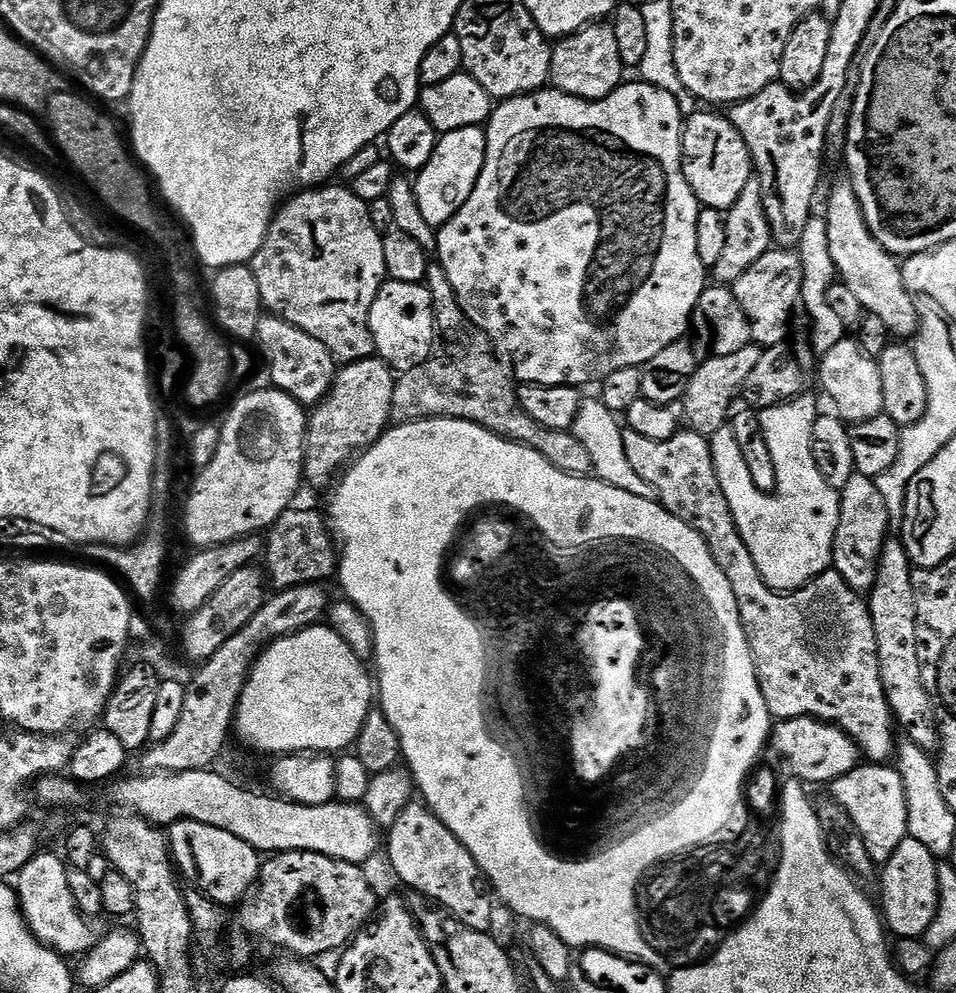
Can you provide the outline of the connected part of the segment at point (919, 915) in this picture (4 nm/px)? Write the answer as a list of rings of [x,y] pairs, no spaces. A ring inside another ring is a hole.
[[[908,835],[902,846],[898,846],[894,854],[890,854],[881,872],[878,876],[878,879],[880,878],[878,904],[882,909],[882,919],[887,931],[896,938],[914,938],[919,941],[927,933],[940,908],[938,857],[921,842]]]

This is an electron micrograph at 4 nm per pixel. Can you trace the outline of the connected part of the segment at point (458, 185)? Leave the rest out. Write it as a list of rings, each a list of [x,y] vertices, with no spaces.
[[[462,126],[462,130],[450,130],[437,139],[430,162],[426,162],[414,180],[422,218],[426,218],[432,228],[439,230],[446,222],[450,222],[450,218],[454,218],[454,214],[458,214],[458,210],[462,210],[470,198],[486,162],[487,145],[488,133],[483,127]]]

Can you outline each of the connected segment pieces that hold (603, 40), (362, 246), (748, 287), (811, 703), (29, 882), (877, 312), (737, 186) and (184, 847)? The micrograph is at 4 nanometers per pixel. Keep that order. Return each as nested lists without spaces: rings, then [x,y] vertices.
[[[611,23],[587,24],[582,30],[557,39],[552,44],[548,79],[551,87],[557,88],[559,92],[583,100],[605,100],[615,88],[620,87],[624,75],[626,69],[622,57],[618,55],[618,41],[614,38]]]
[[[317,186],[311,190],[305,190],[293,195],[291,199],[273,215],[272,225],[268,228],[268,233],[262,242],[262,246],[258,250],[258,254],[254,254],[254,258],[250,261],[250,267],[254,278],[258,278],[260,303],[271,315],[281,316],[286,322],[290,322],[294,326],[306,330],[306,334],[310,334],[310,338],[318,338],[318,342],[322,342],[322,346],[326,346],[326,350],[330,350],[330,354],[336,357],[337,361],[351,362],[353,360],[366,360],[369,359],[374,352],[372,346],[372,332],[368,328],[370,306],[374,306],[374,298],[378,294],[380,287],[384,285],[384,281],[388,275],[388,271],[386,270],[386,254],[384,253],[384,236],[382,235],[381,229],[377,228],[376,223],[372,221],[372,208],[370,205],[366,202],[362,202],[362,198],[358,198],[354,195],[351,187],[328,187],[332,186]]]
[[[770,250],[742,274],[735,284],[731,285],[733,294],[744,307],[748,321],[753,329],[764,336],[769,336],[769,341],[784,342],[789,339],[788,331],[792,328],[792,315],[796,308],[801,307],[802,301],[802,262],[799,255],[792,250]]]
[[[681,430],[666,442],[654,442],[654,438],[642,438],[642,434],[625,431],[624,445],[632,474],[649,484],[655,499],[667,512],[674,514],[674,518],[682,518],[682,522],[690,525],[704,539],[710,554],[714,554],[714,562],[718,562],[722,574],[726,574],[734,590],[734,598],[738,598],[738,614],[750,642],[756,677],[762,698],[766,698],[768,713],[776,720],[799,716],[827,720],[829,724],[837,724],[856,743],[865,761],[873,764],[891,761],[898,740],[896,736],[892,737],[894,717],[882,686],[878,642],[874,638],[874,622],[870,618],[865,597],[855,592],[842,578],[842,574],[835,570],[823,572],[797,592],[781,594],[766,586],[758,574],[758,566],[754,566],[754,558],[750,558],[746,542],[742,542],[742,534],[734,522],[734,514],[730,514],[726,494],[722,494],[722,486],[718,486],[709,437],[699,436],[691,430]]]
[[[44,850],[26,862],[26,866],[15,877],[14,887],[16,895],[20,897],[20,911],[24,914],[24,921],[36,938],[65,958],[79,957],[98,943],[98,932],[88,925],[91,923],[77,906],[74,894],[70,894],[69,869],[57,853],[56,856]]]
[[[843,183],[833,186],[832,193],[828,196],[828,213],[826,213],[830,258],[834,258],[836,275],[846,286],[850,286],[858,302],[862,302],[867,315],[877,316],[882,318],[882,322],[886,322],[893,337],[915,337],[920,327],[920,315],[916,313],[916,301],[904,285],[901,261],[890,255],[872,237],[851,183]]]
[[[697,110],[684,121],[684,140],[682,142],[682,166],[686,174],[686,182],[690,190],[694,190],[696,199],[705,208],[719,208],[727,210],[738,202],[738,194],[746,190],[746,182],[754,178],[752,167],[752,155],[738,130],[732,125],[731,119],[727,115],[719,116],[716,110]]]
[[[179,820],[177,824],[171,825],[166,837],[175,867],[180,872],[184,871],[185,878],[193,880],[196,883],[193,885],[215,904],[239,905],[256,887],[256,881],[260,878],[262,856],[255,848],[242,842],[242,838],[234,838],[234,834],[226,830],[193,820]]]

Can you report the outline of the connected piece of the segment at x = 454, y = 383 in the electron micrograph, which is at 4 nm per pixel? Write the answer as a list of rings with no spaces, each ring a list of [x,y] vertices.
[[[439,262],[429,263],[426,283],[432,295],[436,330],[442,344],[444,340],[444,349],[441,352],[439,349],[426,362],[414,366],[414,370],[403,373],[397,379],[392,403],[393,421],[408,424],[411,420],[429,418],[469,420],[495,436],[538,450],[546,462],[566,474],[591,477],[594,472],[592,459],[586,446],[582,446],[576,436],[571,432],[538,426],[538,422],[522,410],[513,373],[494,351],[488,335],[460,309],[460,303],[456,301],[454,290],[446,278],[446,270]]]

